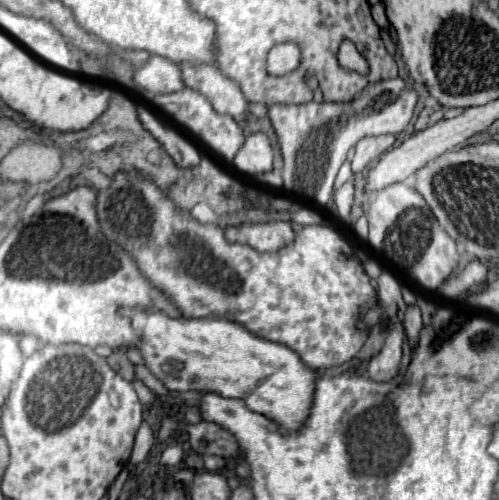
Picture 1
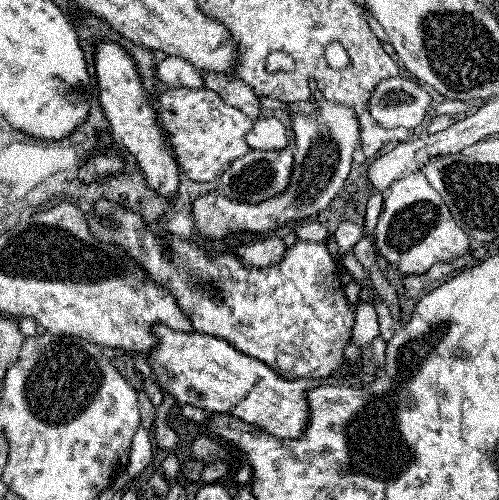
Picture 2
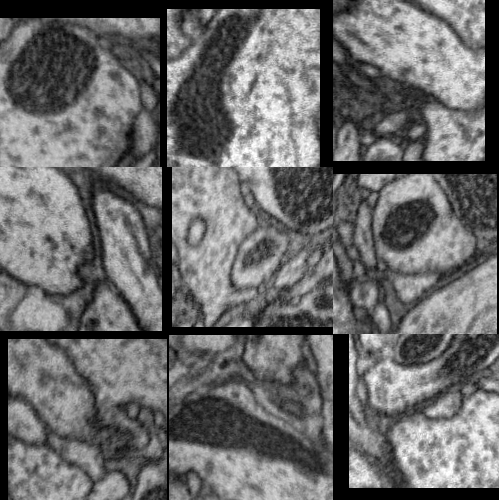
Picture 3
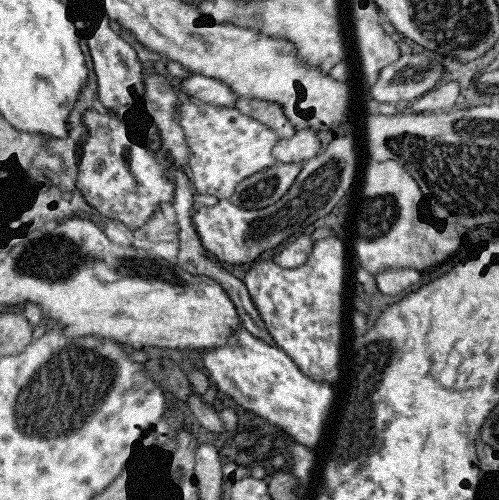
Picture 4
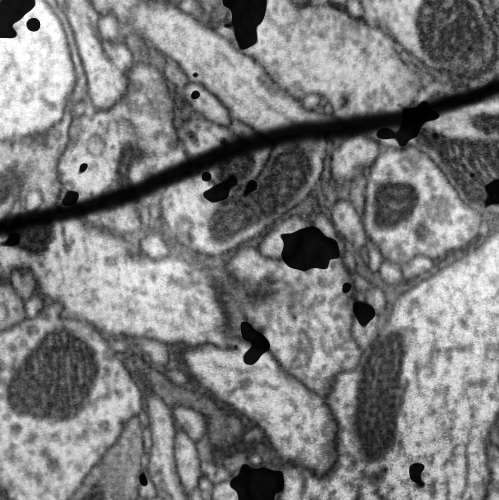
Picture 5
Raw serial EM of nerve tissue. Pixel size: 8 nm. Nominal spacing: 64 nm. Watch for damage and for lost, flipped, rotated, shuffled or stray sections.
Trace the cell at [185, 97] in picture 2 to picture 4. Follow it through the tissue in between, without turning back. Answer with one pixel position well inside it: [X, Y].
[228, 149]

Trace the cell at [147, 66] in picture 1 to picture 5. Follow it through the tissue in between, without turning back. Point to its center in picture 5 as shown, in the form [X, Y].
[203, 102]

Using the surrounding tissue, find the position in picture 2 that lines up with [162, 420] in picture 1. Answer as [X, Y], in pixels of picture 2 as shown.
[160, 431]

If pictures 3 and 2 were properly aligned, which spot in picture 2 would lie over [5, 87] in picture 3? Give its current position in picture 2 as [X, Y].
[17, 399]

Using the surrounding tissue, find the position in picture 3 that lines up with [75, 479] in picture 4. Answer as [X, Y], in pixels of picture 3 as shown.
[74, 156]

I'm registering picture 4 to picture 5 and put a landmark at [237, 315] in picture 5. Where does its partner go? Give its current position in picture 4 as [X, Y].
[262, 325]

